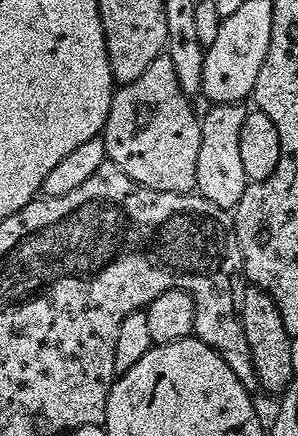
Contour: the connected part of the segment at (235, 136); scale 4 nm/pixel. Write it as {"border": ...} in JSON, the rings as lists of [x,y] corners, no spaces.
{"border":[[[217,103],[208,106],[207,112],[202,112],[199,128],[201,129],[201,145],[197,153],[197,173],[195,174],[195,191],[208,199],[214,207],[234,209],[239,200],[239,193],[247,186],[249,180],[245,177],[245,168],[241,165],[241,125],[245,121],[248,108],[239,103]]]}

